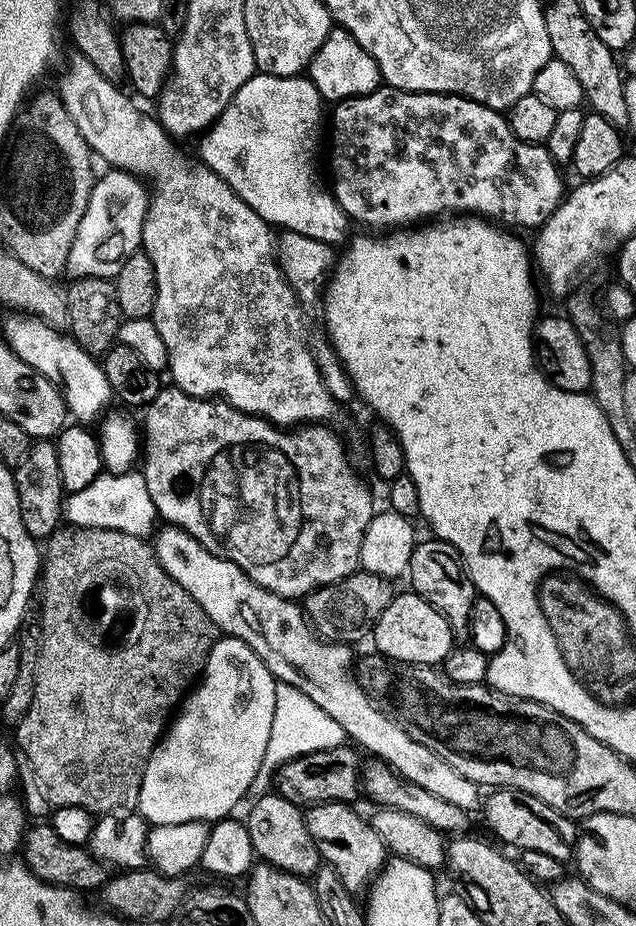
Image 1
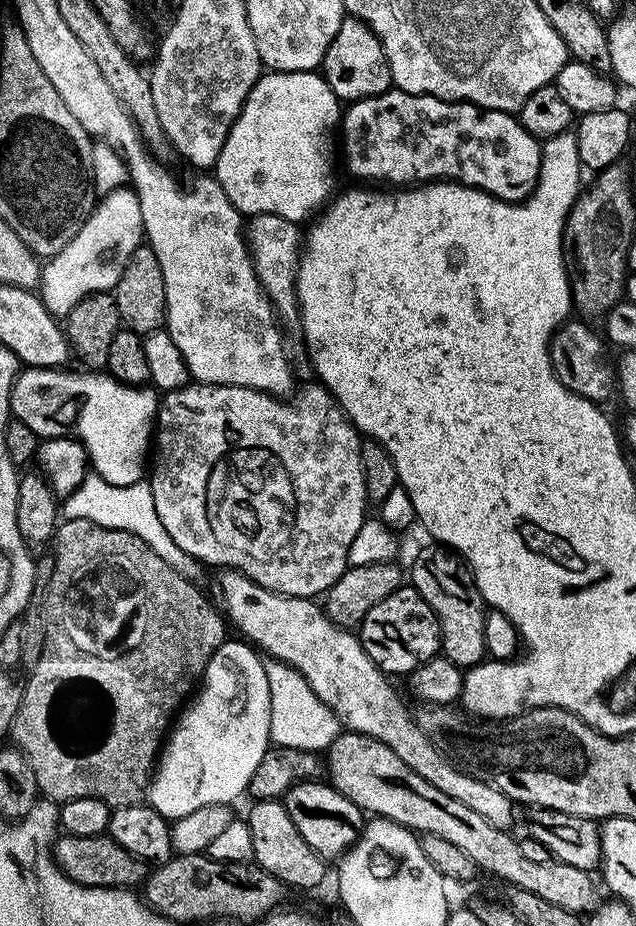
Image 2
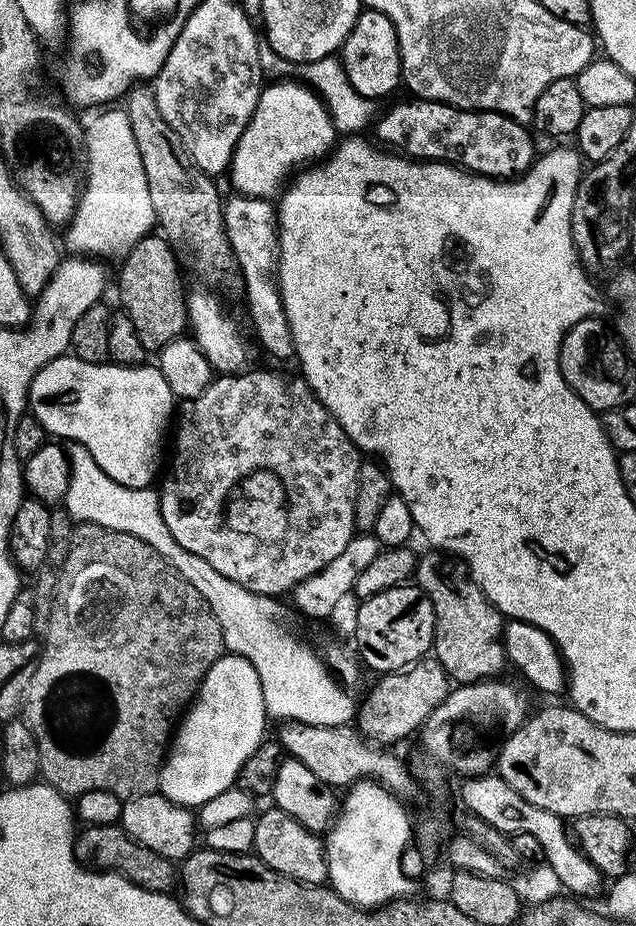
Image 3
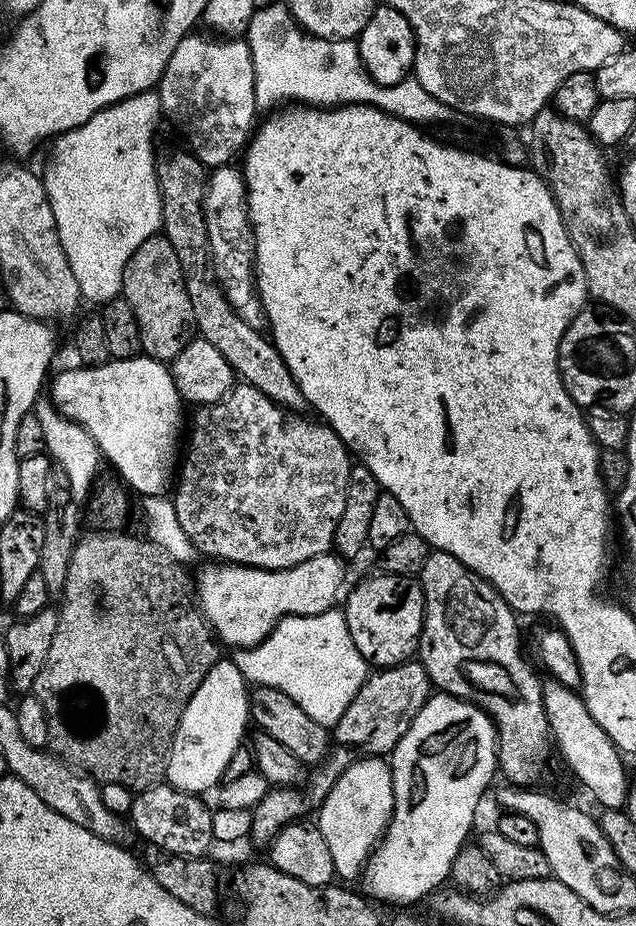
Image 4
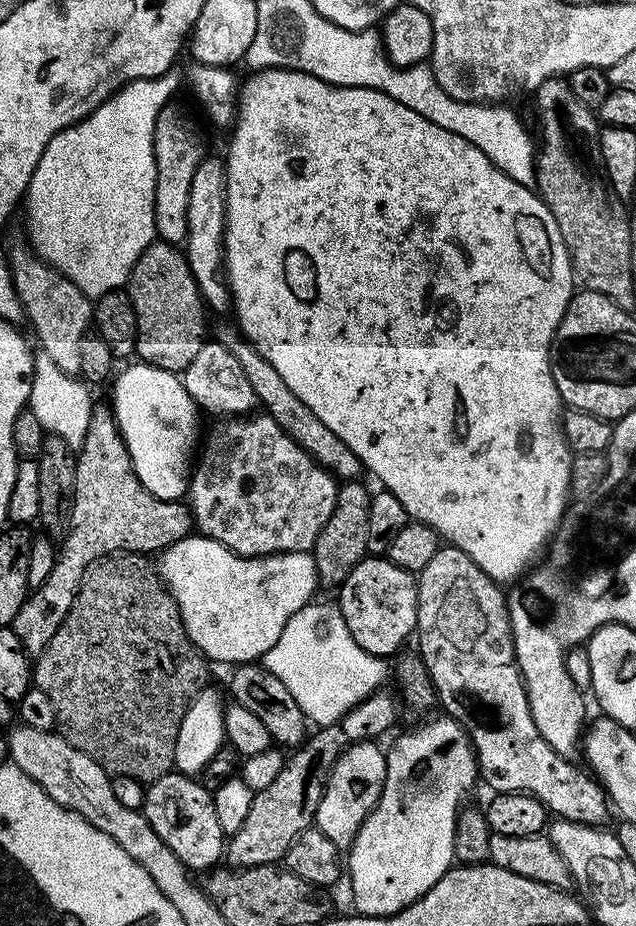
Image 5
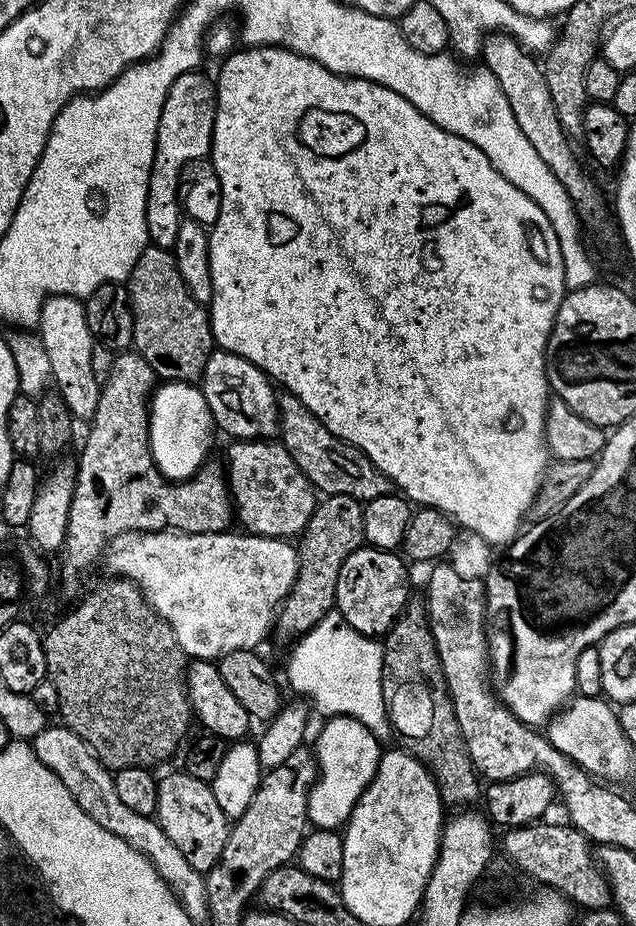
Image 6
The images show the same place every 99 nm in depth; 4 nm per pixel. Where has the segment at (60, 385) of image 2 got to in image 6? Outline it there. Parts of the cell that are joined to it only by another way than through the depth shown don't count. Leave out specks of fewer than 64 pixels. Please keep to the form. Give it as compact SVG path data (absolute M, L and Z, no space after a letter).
M173 380L159 385L148 406L148 445L156 469L167 480L189 480L204 467L212 448L214 421L203 391L195 383Z

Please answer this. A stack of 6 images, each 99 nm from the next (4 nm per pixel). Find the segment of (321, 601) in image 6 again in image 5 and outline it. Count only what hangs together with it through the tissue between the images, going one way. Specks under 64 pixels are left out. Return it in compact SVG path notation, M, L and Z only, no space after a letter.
M354 479L337 487L334 514L330 514L326 526L322 526L312 547L311 554L316 563L316 574L323 587L325 584L326 587L335 589L350 574L350 570L354 570L354 566L358 566L358 562L369 555L366 537L373 493L368 492L367 486L360 483L359 479Z

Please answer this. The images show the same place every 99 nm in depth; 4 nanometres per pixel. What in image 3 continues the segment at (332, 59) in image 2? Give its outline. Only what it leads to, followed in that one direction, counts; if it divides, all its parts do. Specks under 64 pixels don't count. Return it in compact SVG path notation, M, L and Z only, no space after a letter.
M371 10L361 11L356 25L339 49L338 59L344 65L344 73L350 86L360 96L388 96L396 87L401 87L400 47L394 26L390 18L386 18L386 14Z

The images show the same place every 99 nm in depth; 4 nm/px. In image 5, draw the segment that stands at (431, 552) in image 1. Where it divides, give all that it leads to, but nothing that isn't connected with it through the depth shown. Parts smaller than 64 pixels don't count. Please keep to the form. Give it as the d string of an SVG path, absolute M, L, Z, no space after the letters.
M441 546L434 554L434 558L430 558L430 562L426 562L426 566L418 573L416 581L416 589L418 590L418 614L416 615L416 631L414 640L420 643L418 655L424 661L426 670L430 674L433 686L436 687L436 699L439 707L453 720L463 724L468 729L468 735L472 738L472 746L476 750L476 763L478 765L478 776L481 781L484 780L493 789L493 793L502 792L527 792L528 795L534 796L541 800L553 817L569 820L575 824L591 824L593 826L604 826L609 822L608 812L610 813L610 801L595 775L589 774L583 767L572 764L569 757L559 756L550 745L546 742L546 738L542 738L542 734L538 730L538 726L534 726L534 718L530 714L530 702L528 701L528 692L524 688L524 679L520 673L520 668L516 665L516 651L514 650L514 642L512 641L512 627L510 626L510 618L508 617L508 601L505 593L500 593L501 585L484 573L484 571L473 562L462 550L451 546Z

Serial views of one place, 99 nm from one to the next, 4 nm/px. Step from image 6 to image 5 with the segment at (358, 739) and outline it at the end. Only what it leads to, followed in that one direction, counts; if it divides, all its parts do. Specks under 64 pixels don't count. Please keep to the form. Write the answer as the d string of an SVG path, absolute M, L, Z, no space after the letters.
M376 742L349 744L334 762L328 785L322 794L322 802L318 802L315 827L320 828L322 834L326 834L326 838L330 838L330 842L342 850L351 848L362 822L372 813L373 806L382 794L388 757L385 749L380 749L378 745Z

